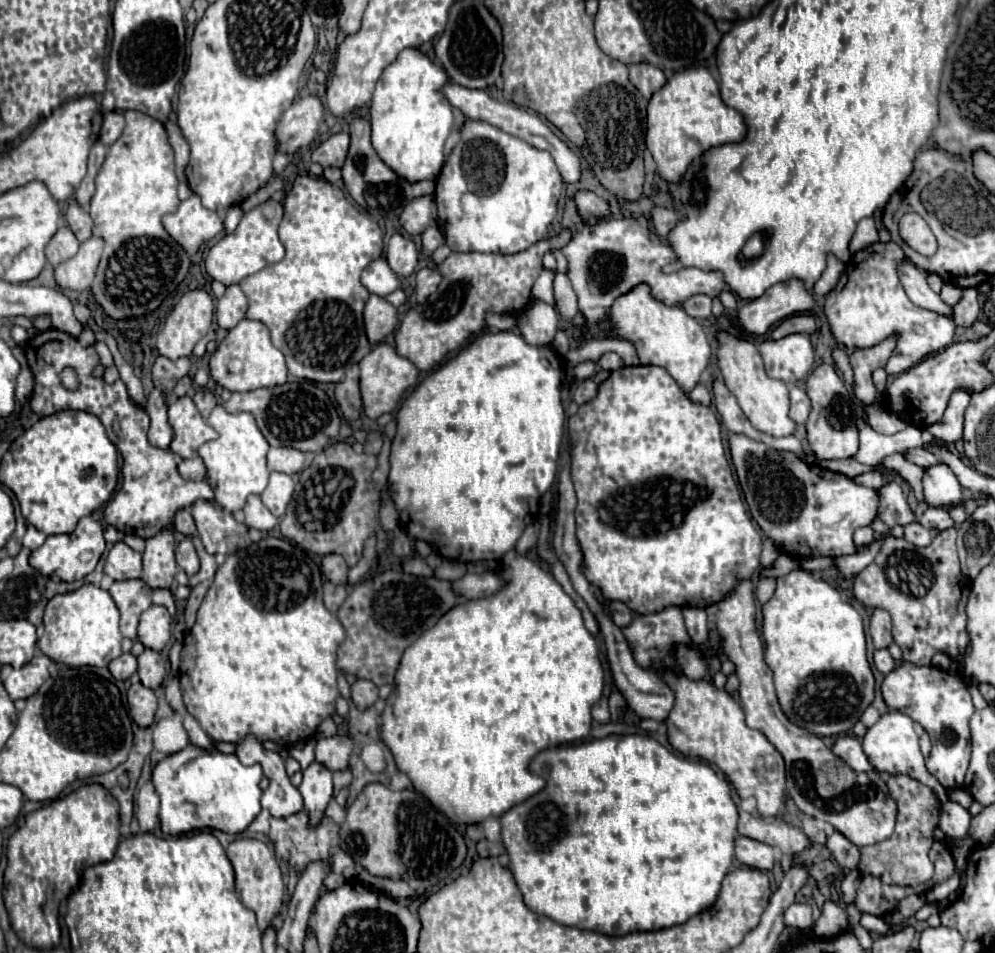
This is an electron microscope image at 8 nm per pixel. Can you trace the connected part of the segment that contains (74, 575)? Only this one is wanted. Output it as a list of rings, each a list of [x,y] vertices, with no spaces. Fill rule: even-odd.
[[[82,517],[78,521],[78,527],[72,533],[50,535],[40,549],[34,549],[30,555],[30,565],[34,569],[38,569],[42,575],[54,575],[56,573],[62,581],[78,581],[78,579],[84,579],[88,573],[94,571],[104,549],[106,549],[104,527],[92,517]]]

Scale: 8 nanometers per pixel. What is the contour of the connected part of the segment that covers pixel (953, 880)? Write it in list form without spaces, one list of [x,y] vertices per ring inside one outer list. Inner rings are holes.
[[[955,869],[954,875],[943,883],[934,886],[926,893],[928,903],[936,903],[945,900],[954,892],[960,884],[960,873]]]

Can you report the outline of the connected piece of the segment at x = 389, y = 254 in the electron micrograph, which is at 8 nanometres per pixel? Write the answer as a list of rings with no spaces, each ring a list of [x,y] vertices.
[[[392,235],[386,249],[386,261],[398,277],[410,277],[418,265],[418,249],[410,237]]]

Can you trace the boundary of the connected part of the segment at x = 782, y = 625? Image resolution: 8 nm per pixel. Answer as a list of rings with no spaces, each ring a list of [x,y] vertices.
[[[804,569],[778,577],[774,597],[762,607],[762,637],[766,643],[764,661],[774,671],[778,701],[786,717],[814,735],[844,735],[862,717],[874,699],[874,675],[866,659],[866,637],[860,613],[840,599],[840,593]]]

